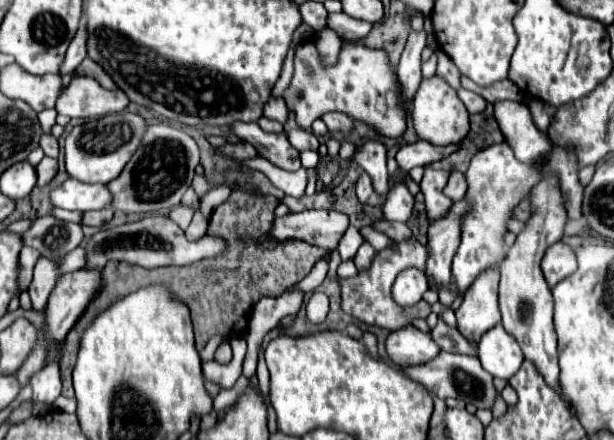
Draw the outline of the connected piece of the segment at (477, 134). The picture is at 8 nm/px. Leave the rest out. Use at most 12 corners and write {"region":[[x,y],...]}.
{"region":[[493,105],[471,115],[459,149],[429,167],[467,171],[471,157],[503,141]]}

